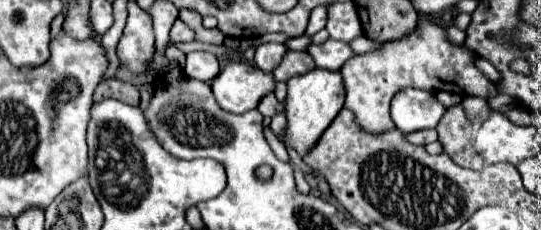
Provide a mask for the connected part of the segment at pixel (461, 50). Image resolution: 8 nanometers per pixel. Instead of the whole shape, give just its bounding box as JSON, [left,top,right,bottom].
[341,20,497,134]

